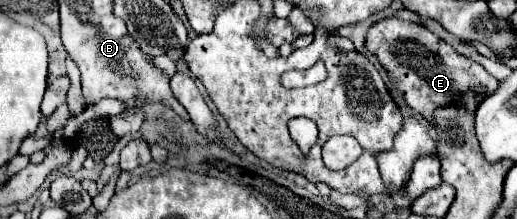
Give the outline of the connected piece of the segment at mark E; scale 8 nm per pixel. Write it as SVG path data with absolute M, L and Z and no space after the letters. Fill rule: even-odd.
M393 17L381 19L367 31L367 49L371 53L377 53L381 49L381 65L395 75L399 91L405 95L407 105L423 115L431 125L435 125L435 111L447 105L463 105L467 111L475 113L481 101L493 95L501 85L493 75L485 71L483 65L457 53L449 43L445 43L419 23ZM473 89L483 91L475 93Z

